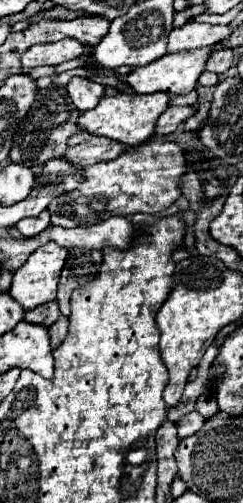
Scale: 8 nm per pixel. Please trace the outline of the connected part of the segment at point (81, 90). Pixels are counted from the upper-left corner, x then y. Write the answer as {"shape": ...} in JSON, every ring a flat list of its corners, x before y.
{"shape":[[81,76,71,78,67,84,67,92,79,112,87,112,87,110,95,108,103,96,103,90,105,88,101,84,93,82,89,78,81,78]]}

